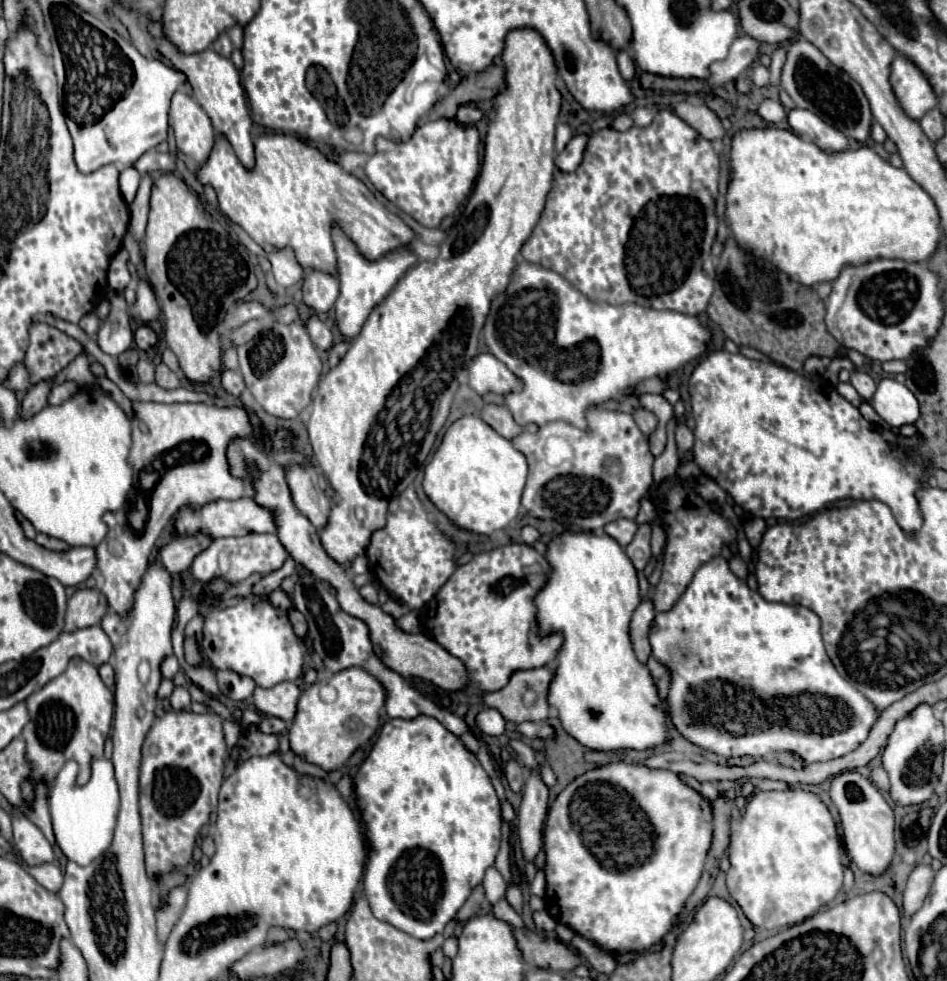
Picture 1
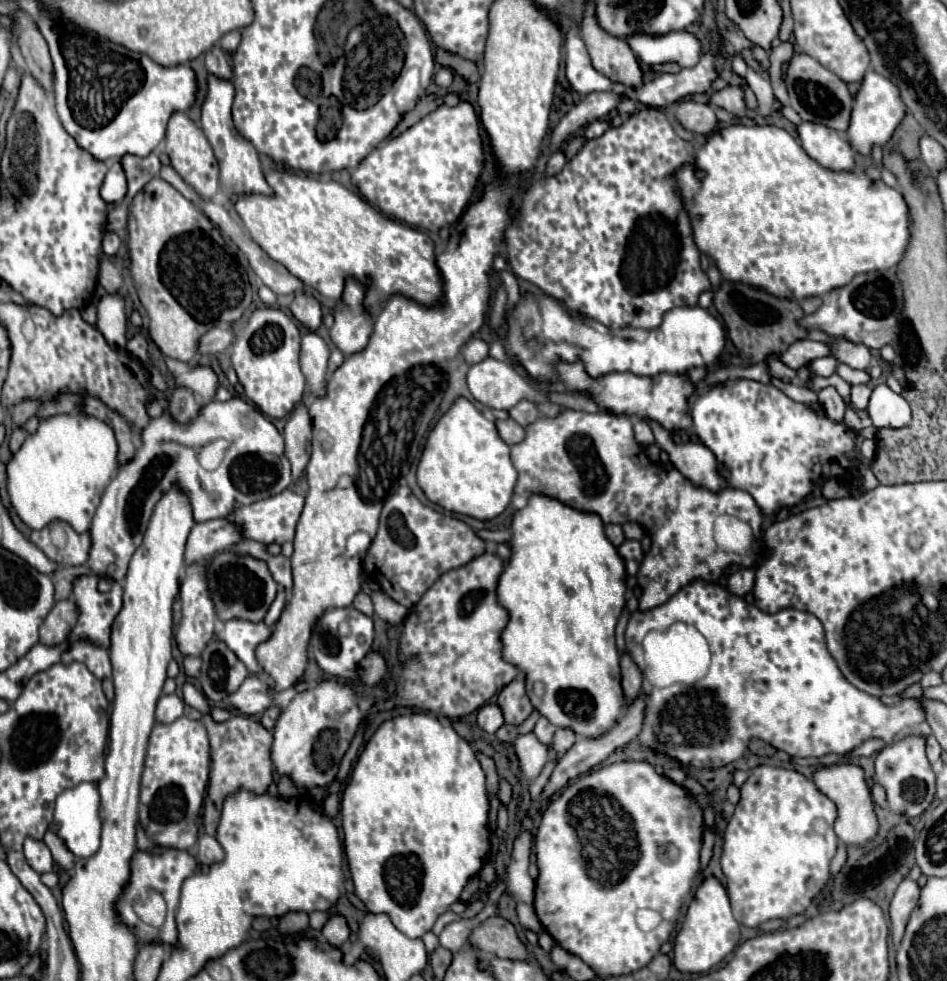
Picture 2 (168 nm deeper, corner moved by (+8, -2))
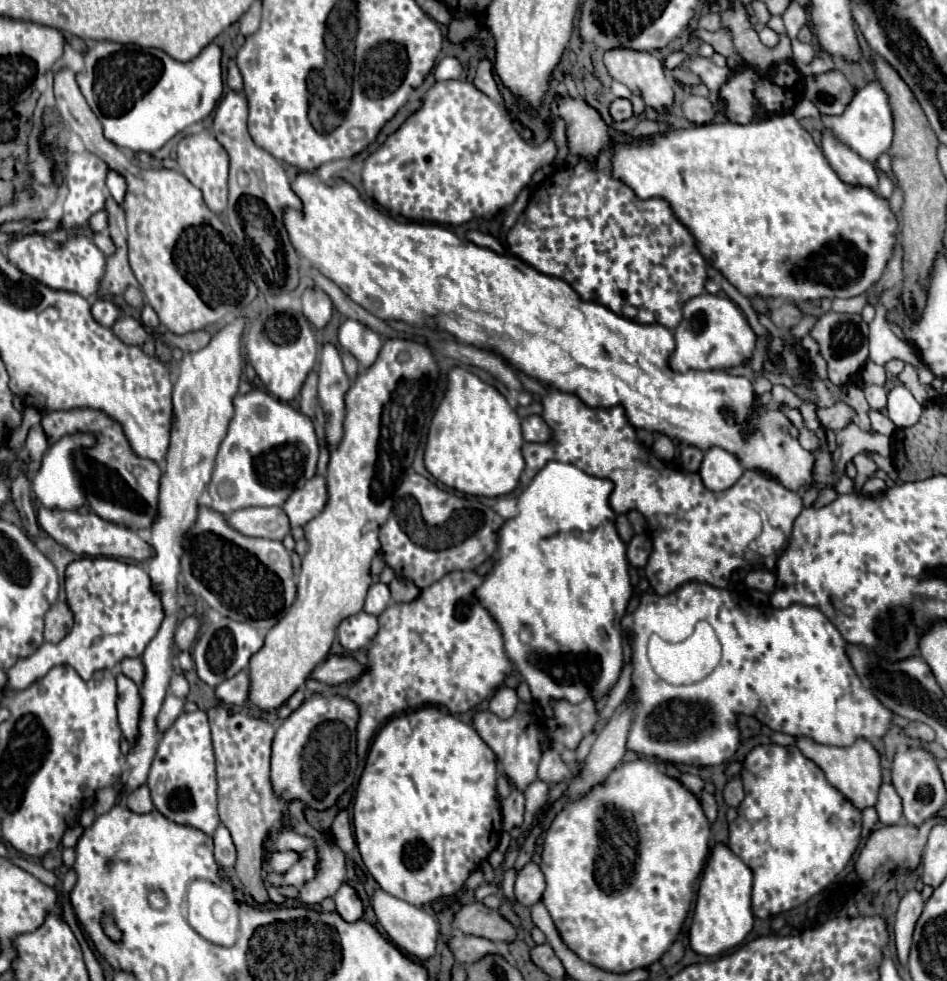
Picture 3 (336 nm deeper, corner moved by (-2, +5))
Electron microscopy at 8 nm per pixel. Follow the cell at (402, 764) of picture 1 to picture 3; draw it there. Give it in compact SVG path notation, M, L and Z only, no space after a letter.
M422 707L416 709L414 713L406 713L400 717L390 719L380 733L376 735L368 759L366 759L366 767L364 773L358 781L356 787L356 797L354 797L354 831L356 831L356 841L358 841L358 849L362 855L362 861L368 869L368 873L374 877L374 881L390 895L404 899L416 907L424 907L430 905L442 897L450 897L456 891L460 891L468 879L468 875L472 873L472 869L476 865L480 865L480 861L494 849L496 845L496 837L494 837L494 819L490 813L490 807L496 803L496 755L492 753L492 749L482 741L482 737L476 733L476 729L468 723L462 723L460 719L452 717L450 713L440 711L438 707Z

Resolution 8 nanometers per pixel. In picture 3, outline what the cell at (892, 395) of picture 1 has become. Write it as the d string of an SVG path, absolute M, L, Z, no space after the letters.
M896 385L894 389L888 391L886 415L896 427L912 427L914 423L918 423L920 413L922 413L922 405L912 397L908 389Z

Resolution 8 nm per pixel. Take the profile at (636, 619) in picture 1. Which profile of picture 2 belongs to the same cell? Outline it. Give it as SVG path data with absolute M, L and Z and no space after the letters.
M628 654L622 656L620 668L622 668L622 692L626 696L626 702L632 704L638 698L638 694L640 694L642 674L640 674L638 666L632 662L632 658Z

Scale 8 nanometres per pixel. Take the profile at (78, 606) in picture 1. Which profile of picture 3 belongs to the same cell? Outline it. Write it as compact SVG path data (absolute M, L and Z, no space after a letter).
M58 601L54 603L54 607L50 607L50 611L46 613L46 627L44 627L44 641L48 643L58 643L66 637L66 633L70 631L70 623L74 623L74 615L68 607L66 601Z

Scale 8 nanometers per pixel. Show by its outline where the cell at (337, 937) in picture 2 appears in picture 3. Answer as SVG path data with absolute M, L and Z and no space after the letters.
M342 885L338 889L338 893L334 895L334 901L336 901L336 913L348 921L348 923L354 923L362 917L364 913L364 907L362 907L362 901L360 897L356 895L356 891L350 887L350 885Z

